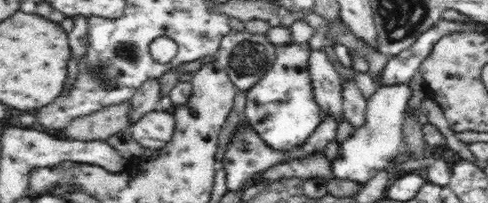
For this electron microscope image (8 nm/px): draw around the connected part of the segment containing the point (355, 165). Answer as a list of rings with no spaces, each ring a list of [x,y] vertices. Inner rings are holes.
[[[408,83],[378,86],[371,98],[367,98],[367,120],[363,126],[354,129],[350,137],[339,144],[338,154],[331,161],[327,174],[341,180],[354,180],[361,186],[371,180],[380,170],[385,169],[391,160],[403,152],[402,126],[407,102],[411,100],[413,89]]]

